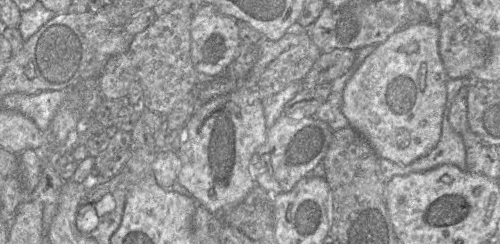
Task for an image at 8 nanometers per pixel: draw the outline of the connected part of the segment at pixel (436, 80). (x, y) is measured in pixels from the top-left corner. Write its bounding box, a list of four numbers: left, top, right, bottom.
[342,22,449,165]

